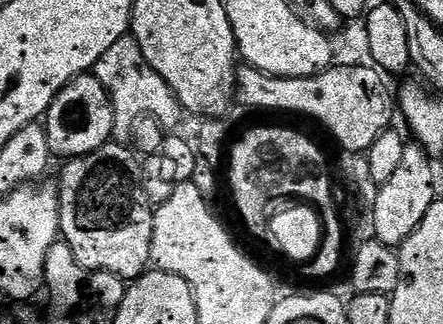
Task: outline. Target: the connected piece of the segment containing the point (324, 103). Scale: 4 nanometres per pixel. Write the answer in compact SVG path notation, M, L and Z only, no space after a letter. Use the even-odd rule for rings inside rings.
M241 64L236 70L236 88L238 101L252 109L277 109L280 113L301 113L304 117L313 117L326 132L341 145L345 154L363 154L378 139L378 135L389 132L394 113L394 93L388 90L384 82L385 74L376 67L340 66L333 64L315 73L313 77L272 77L269 73L258 71L253 65Z

